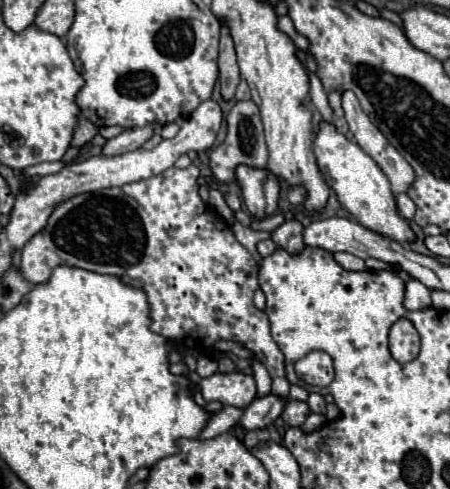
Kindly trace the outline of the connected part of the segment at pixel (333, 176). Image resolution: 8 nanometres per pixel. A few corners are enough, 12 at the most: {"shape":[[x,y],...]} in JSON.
{"shape":[[323,121],[313,145],[327,185],[361,225],[417,239],[389,179]]}

